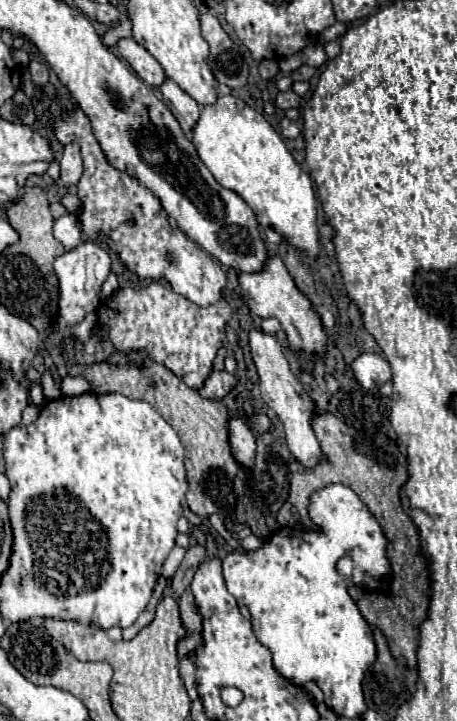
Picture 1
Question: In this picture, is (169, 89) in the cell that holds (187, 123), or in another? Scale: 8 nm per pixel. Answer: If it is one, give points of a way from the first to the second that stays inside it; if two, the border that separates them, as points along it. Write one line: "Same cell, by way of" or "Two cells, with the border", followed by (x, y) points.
Same cell, by way of (182, 106)

